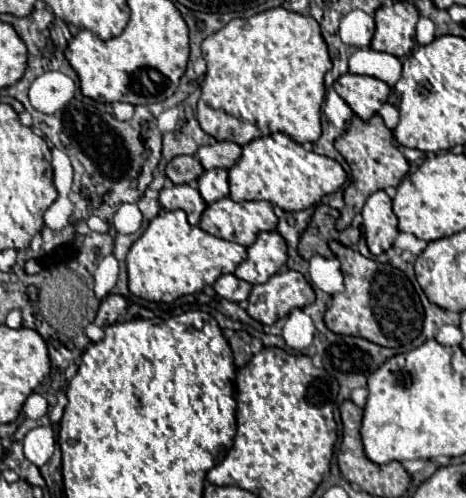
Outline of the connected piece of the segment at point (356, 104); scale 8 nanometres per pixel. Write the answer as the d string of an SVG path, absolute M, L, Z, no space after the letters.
M345 73L335 81L335 91L361 119L371 119L389 99L391 87L375 77Z

